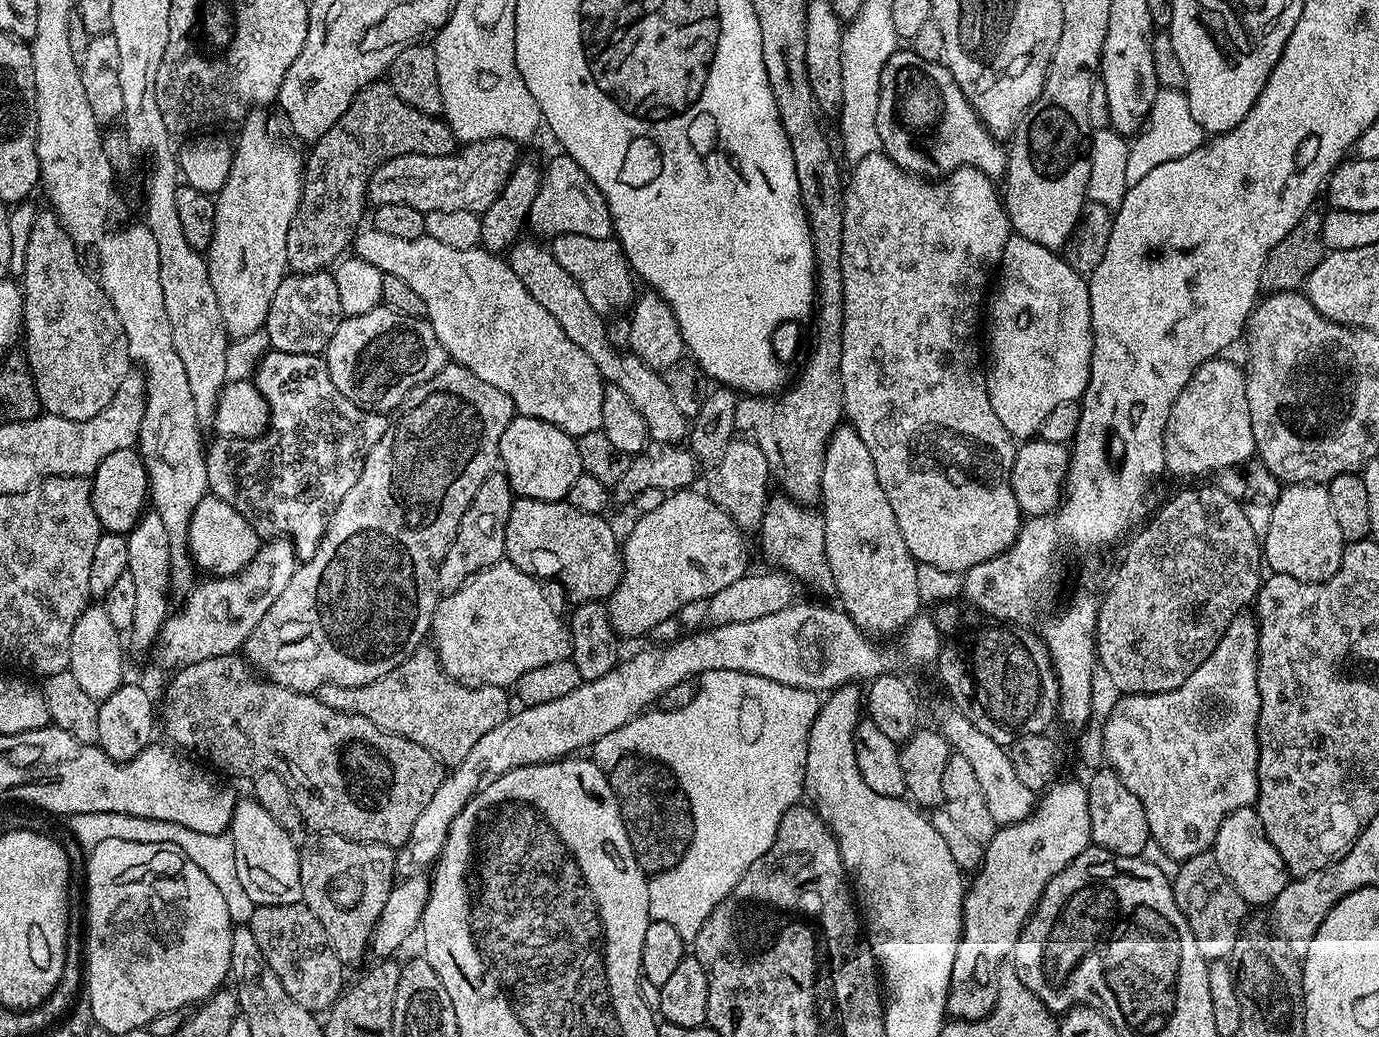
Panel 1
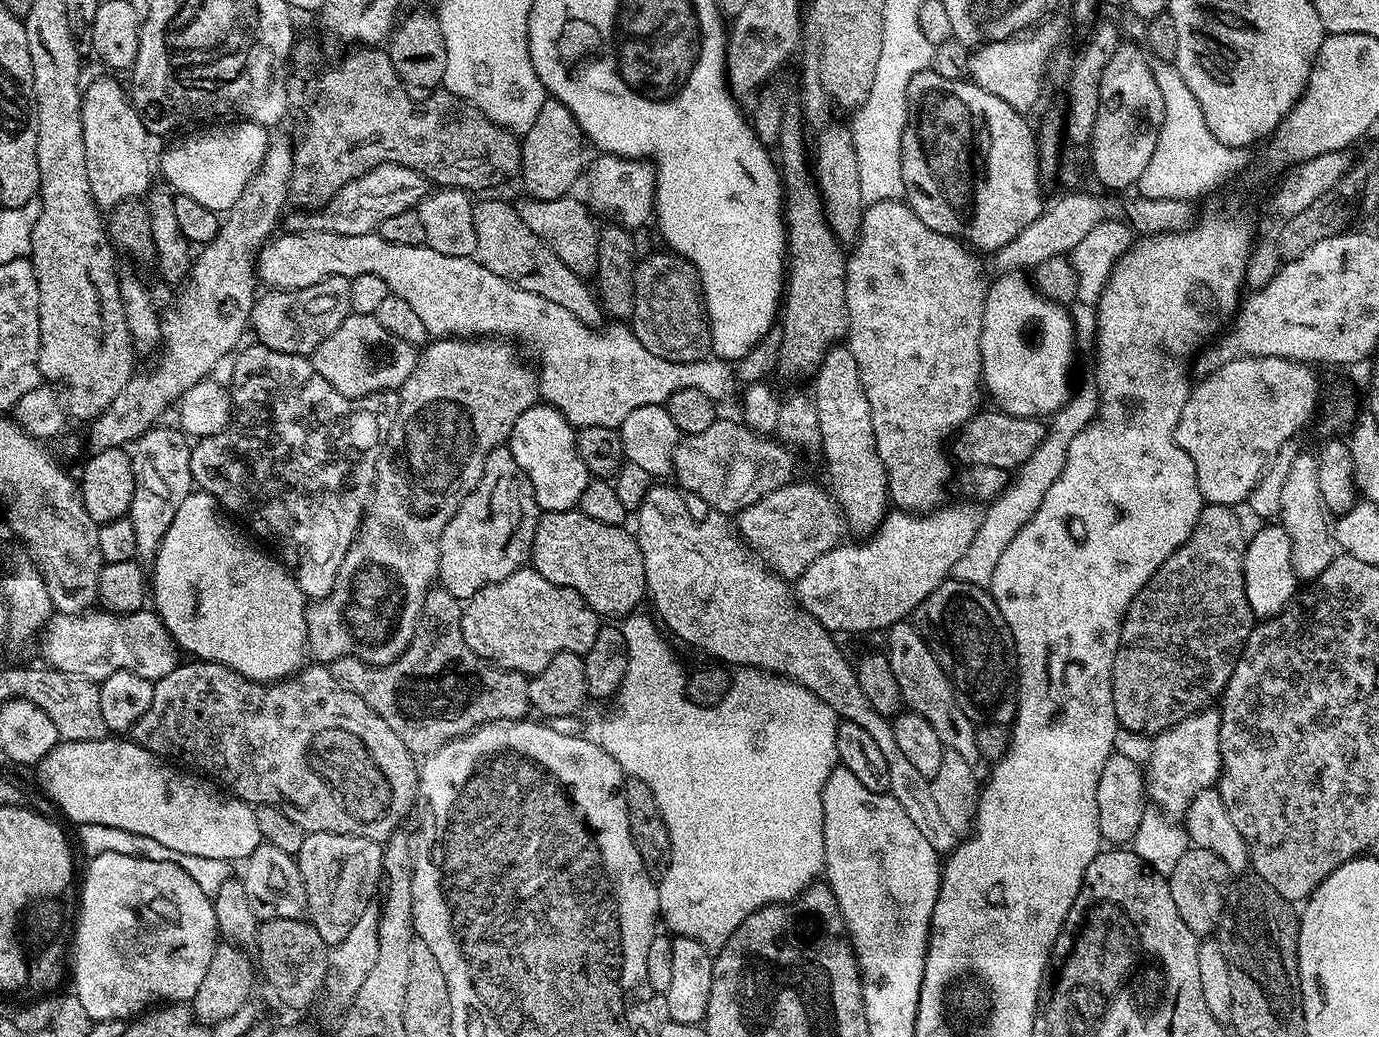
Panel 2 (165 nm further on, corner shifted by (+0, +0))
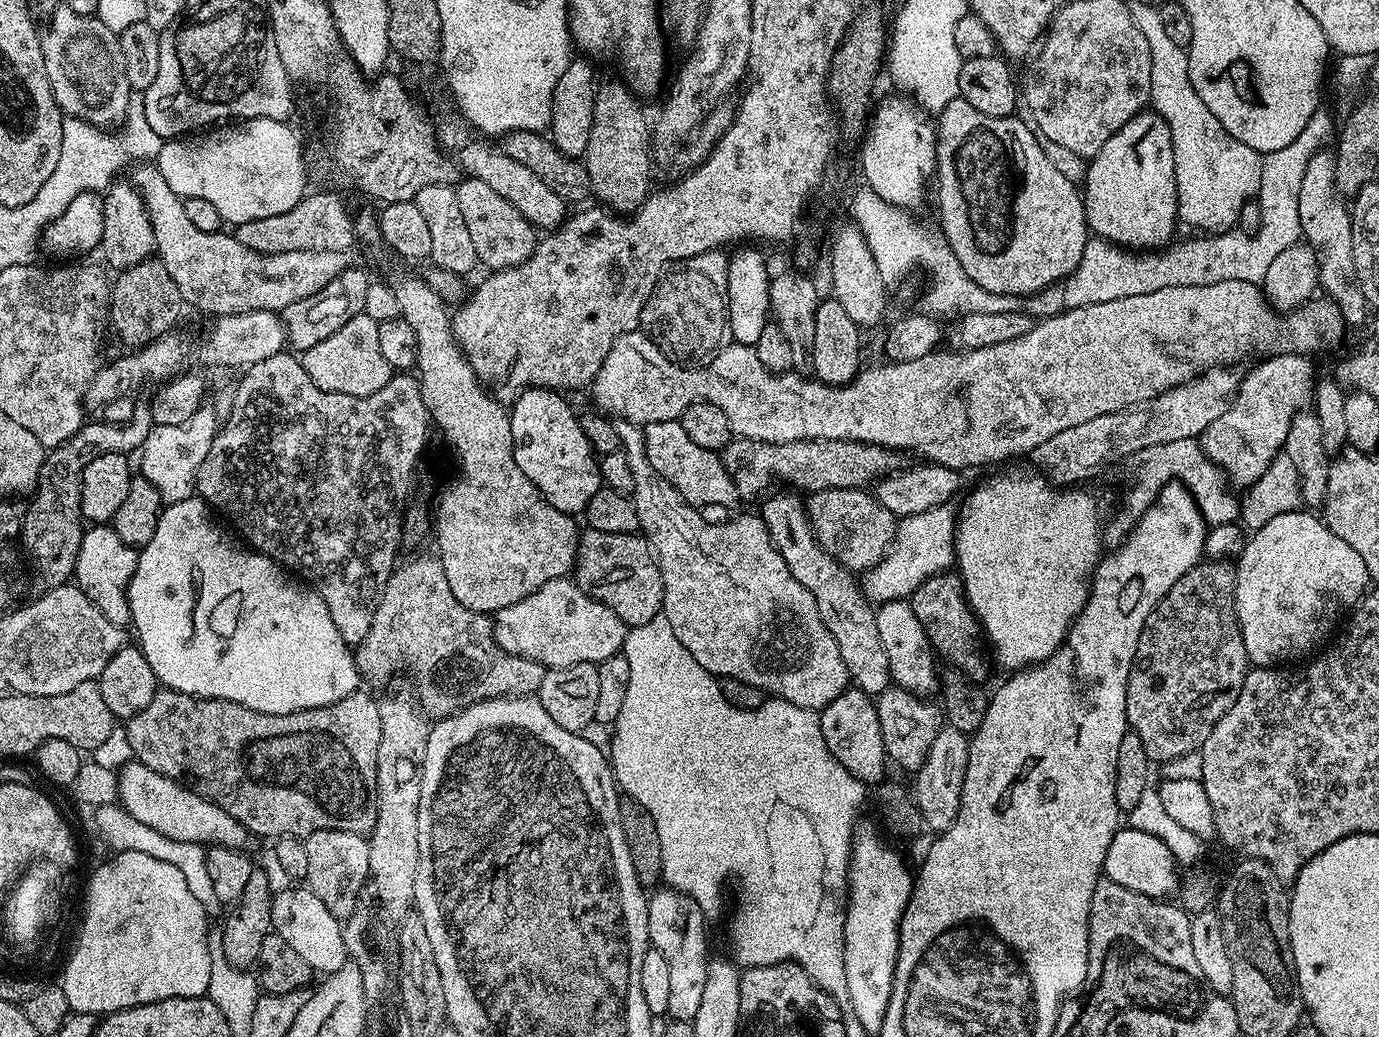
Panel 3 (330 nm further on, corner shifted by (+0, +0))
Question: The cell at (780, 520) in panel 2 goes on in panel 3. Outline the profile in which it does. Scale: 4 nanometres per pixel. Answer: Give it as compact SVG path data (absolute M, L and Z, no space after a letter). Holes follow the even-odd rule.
M835 488L813 492L806 500L808 522L816 533L816 541L832 556L842 558L845 565L859 570L877 564L888 553L898 523L893 512L880 507L875 495L866 493L864 488Z

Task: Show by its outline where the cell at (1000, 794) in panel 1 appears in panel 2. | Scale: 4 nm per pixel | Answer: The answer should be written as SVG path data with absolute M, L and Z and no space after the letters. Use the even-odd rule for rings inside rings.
M915 623L893 624L887 629L886 636L889 648L886 655L890 662L890 670L894 670L894 678L898 678L898 686L905 705L922 718L926 718L930 726L934 726L934 731L938 733L938 738L947 751L962 754L964 761L970 762L972 768L979 769L982 757L976 741L977 725L972 717L960 709L956 689L942 670L938 658L928 649L928 643L920 637L920 631L916 629Z

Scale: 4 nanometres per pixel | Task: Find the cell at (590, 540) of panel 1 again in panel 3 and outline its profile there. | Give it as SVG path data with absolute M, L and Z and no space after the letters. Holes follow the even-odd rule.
M588 528L581 531L574 557L575 583L590 598L605 604L628 628L637 628L661 615L664 587L660 568L648 541L640 534L606 534Z

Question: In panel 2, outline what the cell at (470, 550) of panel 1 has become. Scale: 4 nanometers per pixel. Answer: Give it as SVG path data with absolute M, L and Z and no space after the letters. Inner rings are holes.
M501 446L494 449L486 458L486 466L478 486L464 499L462 506L458 506L446 530L442 530L438 558L439 587L445 588L456 600L466 602L488 584L497 584L510 578L510 574L514 574L529 563L534 532L541 515L538 502L534 498L534 486L530 486L530 478L526 478L526 470L522 470L522 466L514 462L511 448Z

